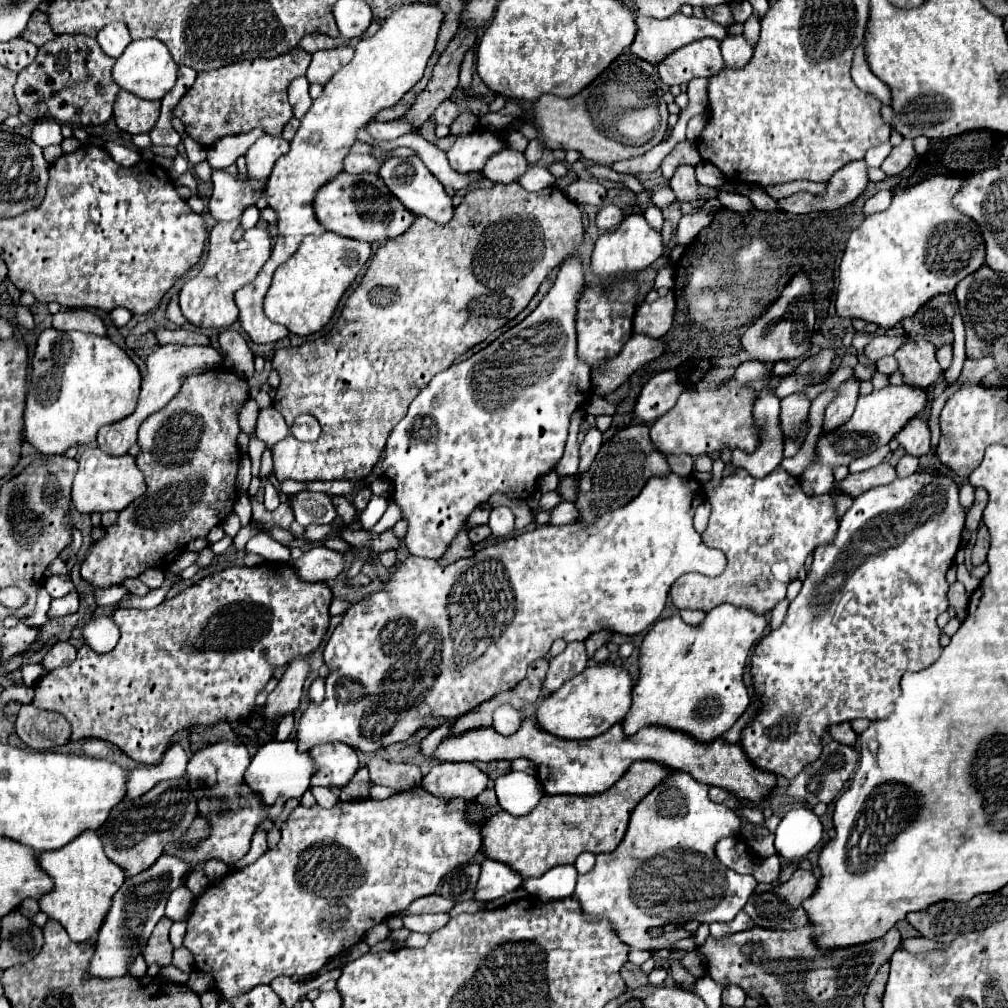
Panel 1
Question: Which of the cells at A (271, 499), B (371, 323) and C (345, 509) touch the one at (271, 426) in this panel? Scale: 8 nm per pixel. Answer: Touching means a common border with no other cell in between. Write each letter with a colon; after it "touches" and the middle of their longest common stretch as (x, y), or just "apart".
A: apart
B: touches (280, 414)
C: apart

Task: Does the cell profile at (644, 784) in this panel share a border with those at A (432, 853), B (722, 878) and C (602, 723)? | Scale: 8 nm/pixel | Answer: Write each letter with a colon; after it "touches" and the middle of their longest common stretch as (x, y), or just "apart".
A: touches (481, 836)
B: touches (631, 812)
C: apart

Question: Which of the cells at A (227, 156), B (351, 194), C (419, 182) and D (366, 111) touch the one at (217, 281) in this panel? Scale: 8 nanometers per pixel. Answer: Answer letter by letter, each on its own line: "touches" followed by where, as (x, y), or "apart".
A: apart
B: apart
C: apart
D: touches (250, 281)

